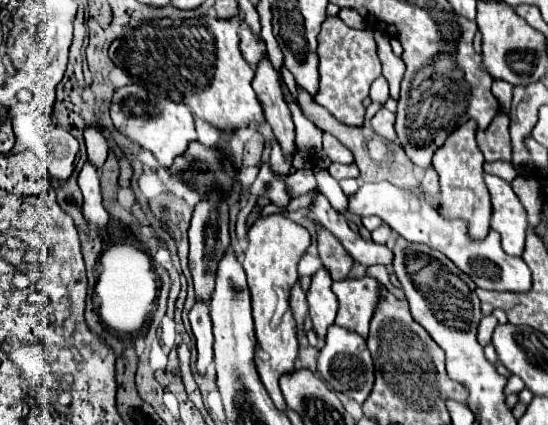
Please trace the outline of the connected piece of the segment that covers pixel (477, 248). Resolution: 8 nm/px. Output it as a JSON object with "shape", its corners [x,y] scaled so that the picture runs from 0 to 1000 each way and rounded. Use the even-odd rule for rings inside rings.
{"shape":[[[704,426],[697,431],[668,431],[653,445],[646,464],[639,464],[639,496],[664,511],[664,506],[686,506],[701,525],[715,534],[719,548],[737,558],[748,572],[774,572],[803,595],[810,595],[836,633],[843,633],[858,656],[880,675],[880,680],[901,680],[901,685],[934,685],[953,689],[967,680],[971,647],[964,624],[953,605],[934,605],[920,595],[912,576],[912,558],[905,544],[891,544],[891,553],[880,567],[869,567],[854,553],[850,520],[843,515],[810,515],[799,501],[799,473],[788,473],[777,464],[770,445],[730,445]]]}

